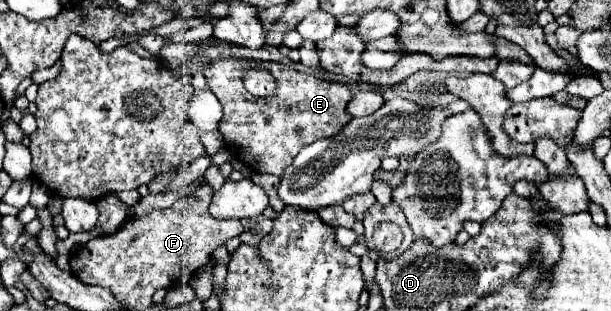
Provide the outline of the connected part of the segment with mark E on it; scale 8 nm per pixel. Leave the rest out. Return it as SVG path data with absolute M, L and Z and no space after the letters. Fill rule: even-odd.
M226 58L208 64L204 76L222 104L224 116L220 120L220 134L232 156L246 162L254 172L282 176L300 148L320 138L334 136L352 120L346 110L352 94L346 84L320 80L290 64L274 64L274 70L278 72L278 96L256 98L246 92L242 78L248 68L258 66L260 62Z

